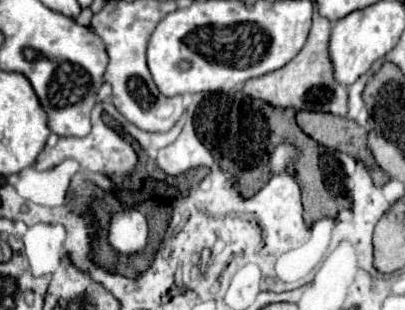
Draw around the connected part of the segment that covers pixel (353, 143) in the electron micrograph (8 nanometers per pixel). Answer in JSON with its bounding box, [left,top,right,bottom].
[297,111,389,187]

